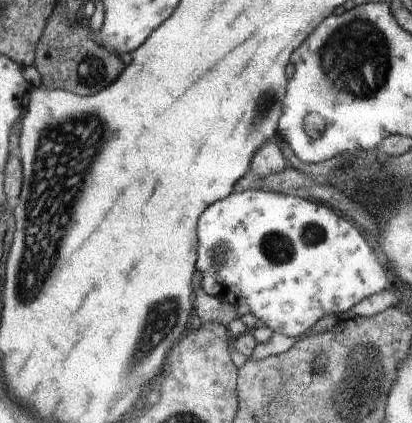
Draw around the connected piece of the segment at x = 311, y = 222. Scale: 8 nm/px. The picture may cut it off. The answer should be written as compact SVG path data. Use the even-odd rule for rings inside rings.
M254 188L239 193L232 192L229 197L207 207L197 223L199 259L196 270L203 275L201 287L207 295L217 297L236 308L239 304L246 303L259 323L274 333L297 339L323 315L337 316L390 286L383 259L379 259L379 253L375 253L359 229L355 229L357 224L351 219L315 199L308 200ZM217 252L224 253L219 266L214 263Z

